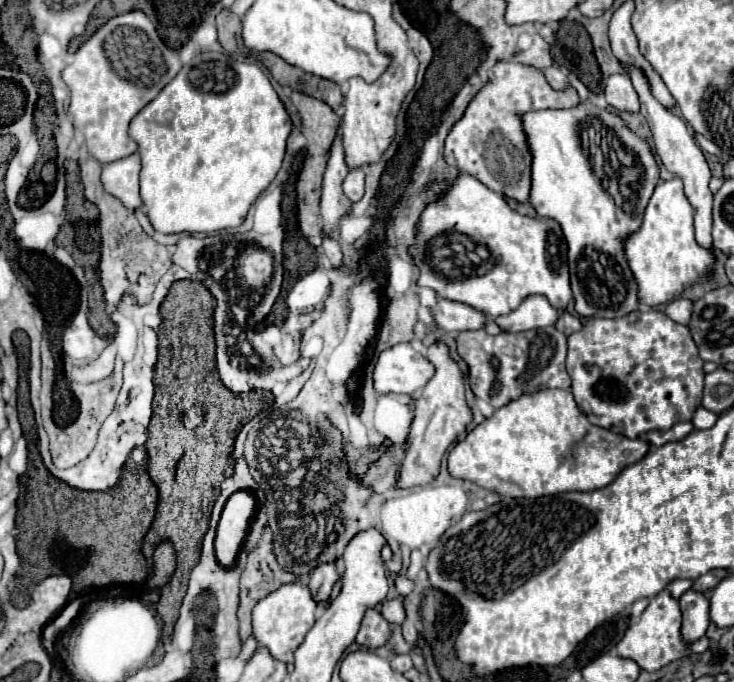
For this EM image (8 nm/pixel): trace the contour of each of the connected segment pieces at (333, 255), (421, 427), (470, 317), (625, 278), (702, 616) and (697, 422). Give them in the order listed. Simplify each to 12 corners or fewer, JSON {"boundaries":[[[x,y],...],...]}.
{"boundaries":[[[324,238],[318,262],[324,268],[342,268],[340,244]],[[444,342],[426,358],[400,488],[430,484],[472,410]],[[454,300],[432,308],[438,328],[454,334],[480,330],[486,316]],[[592,102],[522,116],[574,310],[638,312],[648,144]],[[698,590],[680,596],[686,642],[710,626],[710,602]],[[700,406],[694,412],[696,428],[714,426],[718,416]]]}

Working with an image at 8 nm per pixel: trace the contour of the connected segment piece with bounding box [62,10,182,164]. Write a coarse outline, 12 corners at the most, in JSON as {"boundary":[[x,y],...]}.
{"boundary":[[140,10],[108,20],[62,72],[102,164],[134,154],[138,110],[178,74]]}

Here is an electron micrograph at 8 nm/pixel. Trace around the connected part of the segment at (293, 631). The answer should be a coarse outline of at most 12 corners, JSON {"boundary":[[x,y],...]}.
{"boundary":[[302,580],[260,600],[252,634],[274,658],[294,650],[316,622]]}

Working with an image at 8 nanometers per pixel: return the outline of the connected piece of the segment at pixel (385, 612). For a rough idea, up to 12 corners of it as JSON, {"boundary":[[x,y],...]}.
{"boundary":[[402,598],[382,602],[382,616],[390,624],[406,620]]}

